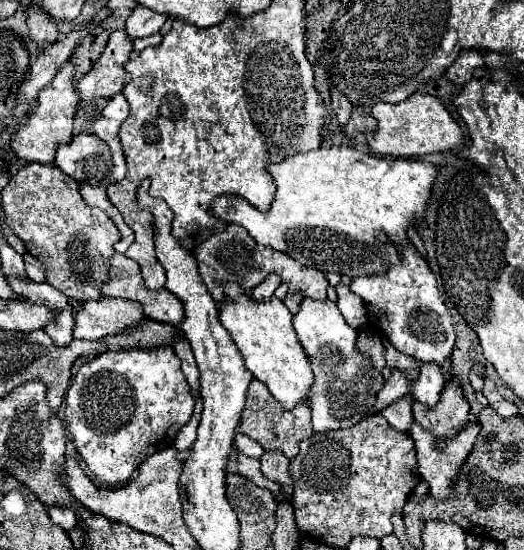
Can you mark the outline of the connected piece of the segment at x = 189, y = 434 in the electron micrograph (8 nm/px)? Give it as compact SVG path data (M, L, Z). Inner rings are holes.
M199 394L194 396L194 399L196 403L192 418L181 428L175 439L175 443L173 443L174 447L176 447L178 451L190 449L189 447L193 445L197 438L197 427L203 410L203 399Z

